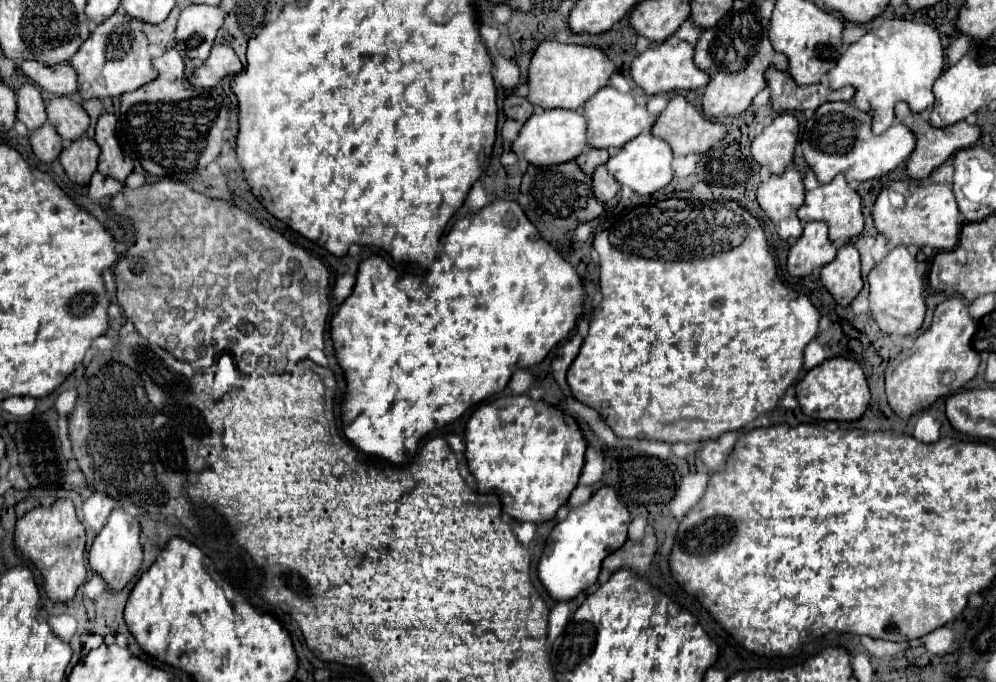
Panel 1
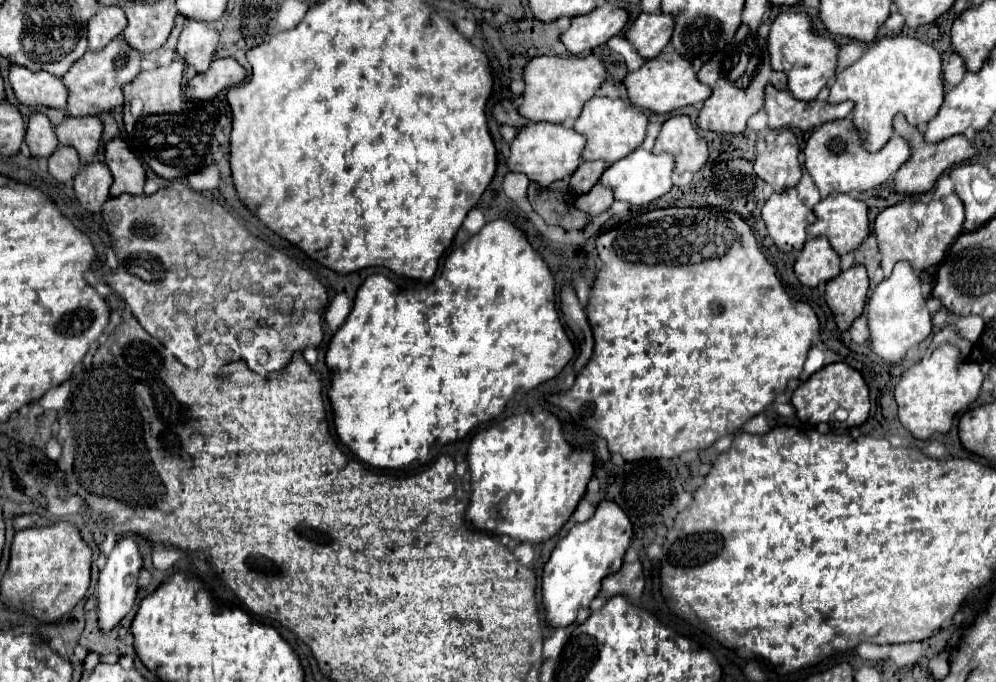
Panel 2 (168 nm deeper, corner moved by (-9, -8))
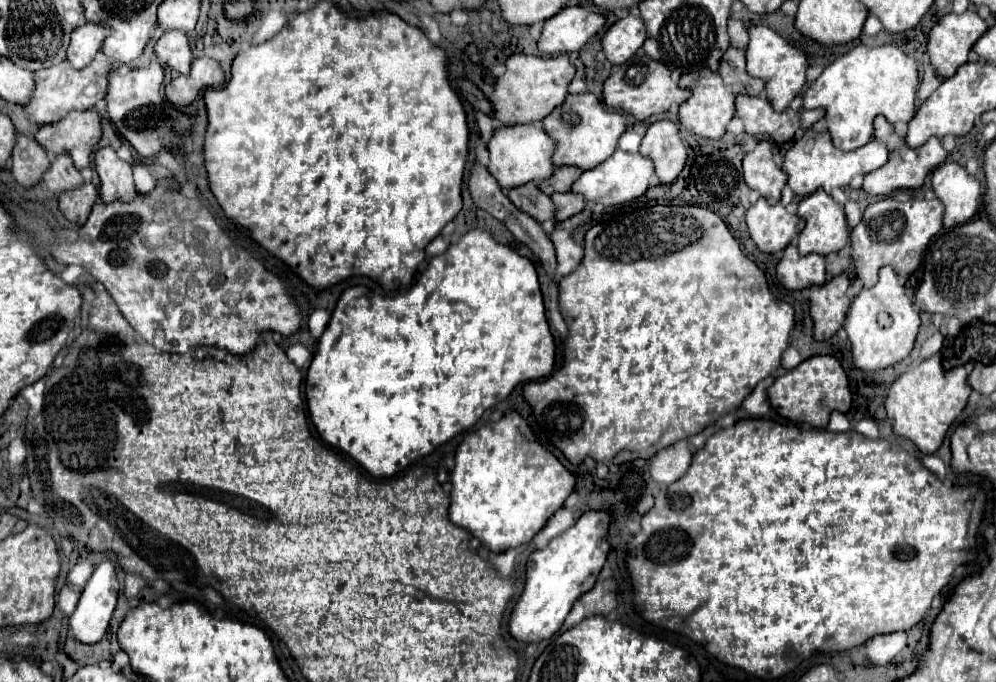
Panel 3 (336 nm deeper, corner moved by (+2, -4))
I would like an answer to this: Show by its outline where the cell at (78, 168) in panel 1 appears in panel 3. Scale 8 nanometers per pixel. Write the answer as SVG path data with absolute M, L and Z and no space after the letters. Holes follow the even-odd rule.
M86 182L86 184L82 184L82 188L74 188L70 192L60 194L58 208L66 220L70 220L74 224L84 224L90 216L96 196L98 196L96 188L90 182Z

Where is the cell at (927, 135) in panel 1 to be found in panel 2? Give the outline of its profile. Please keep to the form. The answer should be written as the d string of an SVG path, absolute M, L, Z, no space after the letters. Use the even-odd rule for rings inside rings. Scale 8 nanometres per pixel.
M897 114L897 116L895 116L893 128L895 128L895 132L897 132L899 136L903 136L905 140L909 140L909 144L913 146L913 156L907 160L905 166L901 166L901 168L897 170L897 176L895 176L895 180L893 180L893 184L895 184L895 188L897 188L899 192L909 192L909 194L929 192L929 190L935 186L937 178L939 178L945 170L949 170L951 166L955 166L955 164L959 164L959 162L965 162L965 160L973 158L973 154L975 154L975 144L969 142L963 134L951 136L951 138L941 140L941 142L935 142L935 144L927 142L927 140L923 138L923 134L905 120L903 114Z

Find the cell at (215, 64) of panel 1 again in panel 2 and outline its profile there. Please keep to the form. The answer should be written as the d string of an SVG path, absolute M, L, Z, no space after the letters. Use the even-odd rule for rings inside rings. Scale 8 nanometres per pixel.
M215 58L211 68L189 80L185 94L197 100L215 98L221 90L241 84L247 78L247 70L235 58Z

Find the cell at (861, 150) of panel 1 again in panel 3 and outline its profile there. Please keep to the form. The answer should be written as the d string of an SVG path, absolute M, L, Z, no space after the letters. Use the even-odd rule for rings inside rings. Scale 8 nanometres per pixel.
M806 130L804 136L796 140L792 148L786 152L780 168L782 172L786 172L788 186L792 188L792 192L798 196L808 196L818 188L826 192L830 192L832 188L844 188L854 176L864 176L872 170L878 170L880 166L886 164L886 160L888 160L888 150L884 144L878 144L876 140L870 140L868 144L864 144L854 152L842 152L834 148L828 132L816 134L812 130Z

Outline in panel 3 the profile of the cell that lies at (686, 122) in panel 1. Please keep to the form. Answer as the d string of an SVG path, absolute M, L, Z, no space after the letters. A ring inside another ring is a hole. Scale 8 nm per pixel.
M670 120L654 122L640 144L640 154L656 162L654 174L662 184L670 184L686 164L686 148L678 136L678 128Z

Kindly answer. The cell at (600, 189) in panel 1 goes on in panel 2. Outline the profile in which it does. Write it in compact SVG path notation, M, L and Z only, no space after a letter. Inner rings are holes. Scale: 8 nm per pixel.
M597 184L597 186L593 186L591 192L583 194L583 196L575 202L575 206L581 208L583 212L589 212L591 216L597 216L597 214L609 210L613 202L615 202L613 190L607 188L607 186L603 186L603 184Z

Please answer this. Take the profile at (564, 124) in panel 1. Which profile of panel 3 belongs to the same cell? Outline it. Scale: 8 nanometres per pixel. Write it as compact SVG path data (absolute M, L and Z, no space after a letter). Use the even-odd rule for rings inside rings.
M518 124L518 126L496 128L488 142L488 152L490 152L488 172L496 178L502 190L510 190L526 182L546 180L546 176L552 176L554 172L554 164L552 164L554 140L546 136L540 124Z

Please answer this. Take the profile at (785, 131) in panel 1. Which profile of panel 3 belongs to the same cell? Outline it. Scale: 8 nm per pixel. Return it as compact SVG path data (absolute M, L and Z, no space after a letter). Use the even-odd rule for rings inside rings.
M760 142L754 152L742 160L742 178L748 188L758 190L770 204L780 200L780 192L786 184L786 174L772 162L770 142Z

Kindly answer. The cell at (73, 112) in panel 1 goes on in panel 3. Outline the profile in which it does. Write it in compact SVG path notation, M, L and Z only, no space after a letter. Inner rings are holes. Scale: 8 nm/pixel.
M72 110L62 120L40 126L40 130L34 134L34 140L38 140L48 154L70 154L78 170L90 166L90 154L100 138L100 114L94 110Z

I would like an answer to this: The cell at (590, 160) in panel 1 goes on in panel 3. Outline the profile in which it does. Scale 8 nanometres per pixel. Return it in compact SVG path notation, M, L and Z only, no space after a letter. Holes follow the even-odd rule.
M562 166L562 168L554 168L554 174L542 182L538 182L538 190L544 194L554 194L554 192L570 192L574 180L580 176L582 172L574 166Z

